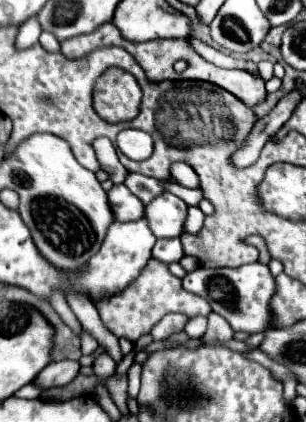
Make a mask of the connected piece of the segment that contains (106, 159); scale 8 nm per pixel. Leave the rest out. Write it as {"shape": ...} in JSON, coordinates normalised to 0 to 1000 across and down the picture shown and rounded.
{"shape":[[[320,325],[320,329],[301,339],[301,348],[307,348],[307,358],[314,358],[327,400],[353,410],[353,419],[359,419],[366,434],[399,434],[418,405],[412,405],[412,400],[399,396],[399,386],[386,382],[373,344],[366,344],[346,325]]]}

